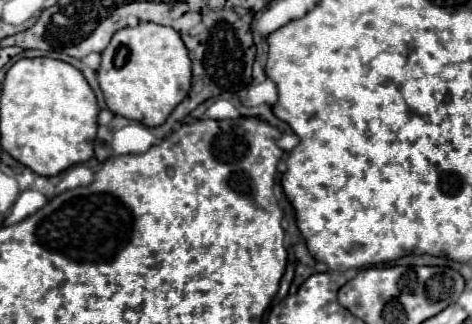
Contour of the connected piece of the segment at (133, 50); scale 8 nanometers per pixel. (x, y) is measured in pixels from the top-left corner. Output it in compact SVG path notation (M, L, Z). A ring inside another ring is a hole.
M139 23L137 27L125 27L117 31L107 45L107 49L101 53L101 67L97 71L97 79L101 85L101 91L105 95L105 103L109 111L115 115L121 115L125 119L139 121L147 127L159 127L167 121L167 117L173 113L173 109L185 99L191 87L191 59L185 43L181 41L181 35L173 27L157 25L157 23Z

